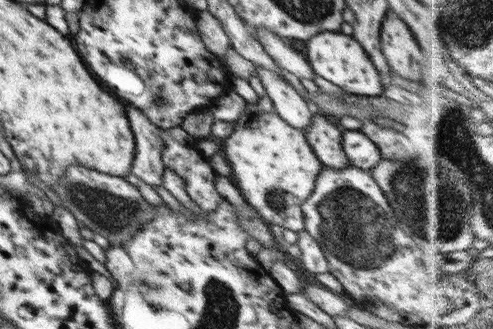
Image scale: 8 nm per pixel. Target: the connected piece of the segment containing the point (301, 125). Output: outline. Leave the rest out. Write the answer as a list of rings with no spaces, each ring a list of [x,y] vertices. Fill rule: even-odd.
[[[255,66],[255,69],[269,99],[273,102],[275,113],[291,127],[301,130],[309,127],[314,114],[309,110],[305,100],[297,94],[295,88],[273,71],[261,66]]]

